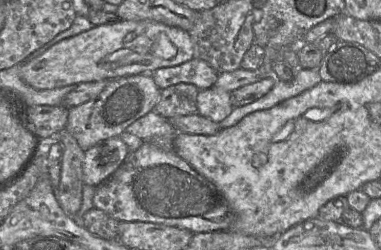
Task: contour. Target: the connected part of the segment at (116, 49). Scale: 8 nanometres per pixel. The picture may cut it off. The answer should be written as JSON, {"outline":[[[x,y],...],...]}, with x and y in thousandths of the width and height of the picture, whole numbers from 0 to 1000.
{"outline":[[[310,80],[171,152],[108,220],[66,240],[55,312],[97,360],[144,356],[218,328],[399,296],[417,272],[472,260],[504,232],[507,180],[491,124],[402,80]]]}

